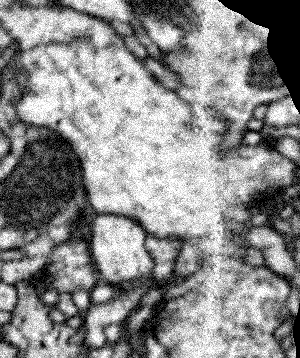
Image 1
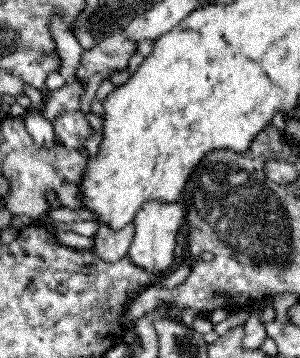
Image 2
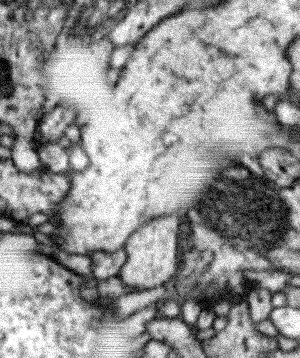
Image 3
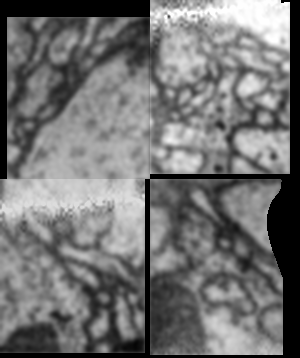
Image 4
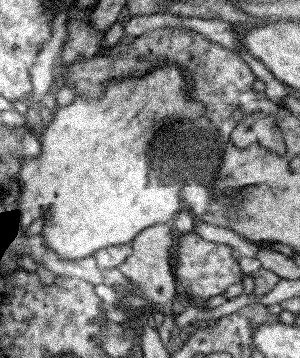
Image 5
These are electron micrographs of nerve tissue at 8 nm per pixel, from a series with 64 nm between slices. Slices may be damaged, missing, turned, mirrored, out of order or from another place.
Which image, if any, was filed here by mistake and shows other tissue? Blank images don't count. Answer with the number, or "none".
none

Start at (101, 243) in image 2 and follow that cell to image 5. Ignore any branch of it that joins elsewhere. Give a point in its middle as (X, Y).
(112, 256)

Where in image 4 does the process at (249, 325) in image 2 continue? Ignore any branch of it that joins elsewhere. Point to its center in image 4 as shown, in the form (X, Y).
(251, 83)

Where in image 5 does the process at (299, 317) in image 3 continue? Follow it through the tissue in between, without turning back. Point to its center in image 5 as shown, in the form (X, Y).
(298, 304)

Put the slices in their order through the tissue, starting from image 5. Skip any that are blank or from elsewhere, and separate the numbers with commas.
5, 4, 1, 3, 2

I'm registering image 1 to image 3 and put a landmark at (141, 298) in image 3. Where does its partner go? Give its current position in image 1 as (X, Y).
(127, 279)

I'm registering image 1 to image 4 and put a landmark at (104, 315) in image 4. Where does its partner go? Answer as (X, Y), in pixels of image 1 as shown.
(154, 341)

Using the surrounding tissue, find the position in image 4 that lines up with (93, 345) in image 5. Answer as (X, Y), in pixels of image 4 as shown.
(67, 327)

